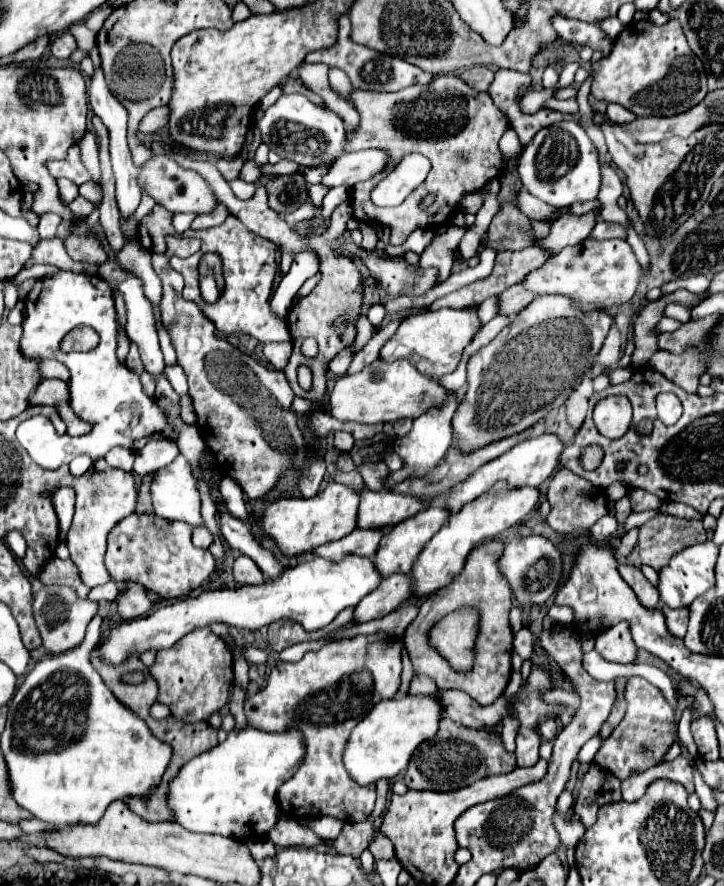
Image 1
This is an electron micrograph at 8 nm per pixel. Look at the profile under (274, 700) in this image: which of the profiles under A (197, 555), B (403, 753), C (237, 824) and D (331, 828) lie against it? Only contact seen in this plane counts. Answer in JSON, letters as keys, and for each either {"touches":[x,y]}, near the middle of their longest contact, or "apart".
{"A":"apart","B":{"touches":[347,740]},"C":{"touches":[299,764]},"D":{"touches":[327,815]}}

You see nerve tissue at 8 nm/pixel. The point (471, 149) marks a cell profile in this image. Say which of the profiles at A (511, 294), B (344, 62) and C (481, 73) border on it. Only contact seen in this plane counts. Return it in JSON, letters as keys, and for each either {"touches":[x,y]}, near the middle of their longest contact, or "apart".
{"A":"apart","B":{"touches":[392,91]},"C":{"touches":[470,85]}}

